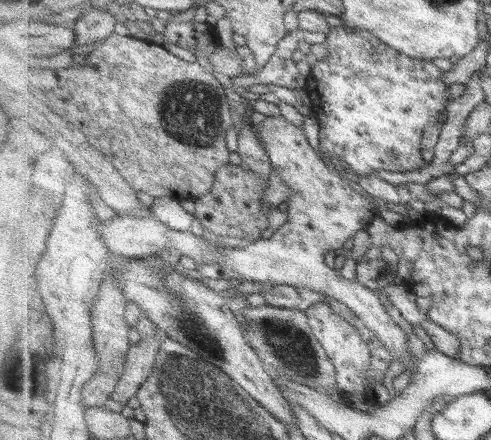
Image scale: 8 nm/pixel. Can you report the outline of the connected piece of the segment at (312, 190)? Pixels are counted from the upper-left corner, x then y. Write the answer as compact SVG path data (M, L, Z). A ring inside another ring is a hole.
M281 116L268 117L256 127L274 171L291 190L286 202L288 220L270 238L248 242L239 249L223 248L218 263L225 271L236 271L240 277L244 277L245 282L306 287L342 301L365 322L365 327L375 333L375 337L394 355L394 359L402 360L404 370L409 371L412 382L416 363L409 362L405 331L391 319L380 295L357 279L352 281L343 278L335 267L331 268L325 263L325 255L329 251L340 252L349 239L359 231L368 229L376 218L371 201L357 193L349 180L333 173L323 163L317 151L309 145L301 127L289 123Z

